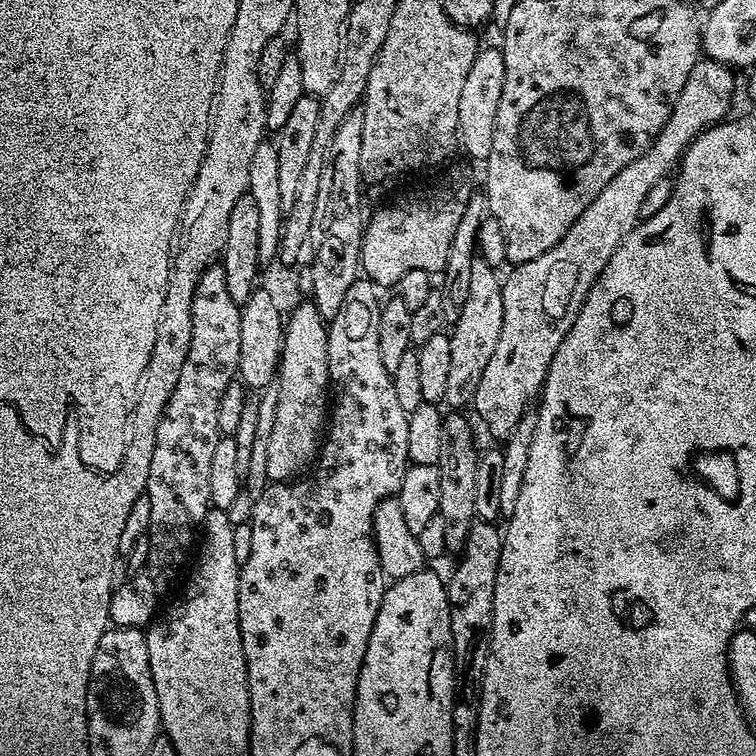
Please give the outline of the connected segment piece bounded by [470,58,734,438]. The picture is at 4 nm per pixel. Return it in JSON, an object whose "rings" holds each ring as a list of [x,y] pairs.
{"rings":[[[707,58],[697,59],[690,70],[686,82],[682,86],[664,125],[652,144],[645,149],[641,156],[634,158],[604,186],[590,206],[578,214],[576,221],[566,230],[566,234],[546,254],[534,258],[525,264],[515,265],[512,273],[502,280],[502,330],[498,334],[498,342],[494,345],[494,354],[490,354],[490,362],[486,362],[486,370],[482,370],[482,382],[478,382],[478,390],[472,395],[471,407],[476,407],[482,423],[488,427],[492,436],[506,438],[514,430],[514,426],[526,415],[528,403],[535,401],[541,395],[544,379],[548,376],[548,367],[570,326],[576,320],[576,313],[584,305],[588,291],[600,276],[600,272],[610,262],[614,250],[630,234],[638,223],[639,206],[642,204],[646,192],[659,179],[665,178],[679,165],[684,149],[700,135],[706,128],[721,123],[729,115],[728,103],[732,100],[733,69],[727,64],[720,64],[716,60]]]}

